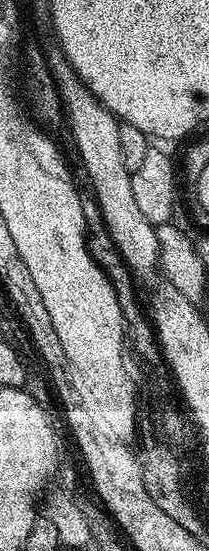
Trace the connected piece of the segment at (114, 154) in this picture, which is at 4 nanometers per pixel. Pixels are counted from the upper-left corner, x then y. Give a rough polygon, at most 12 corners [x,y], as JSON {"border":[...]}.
{"border":[[65,59],[65,123],[106,230],[131,273],[159,267],[155,225],[132,194],[120,121]]}

